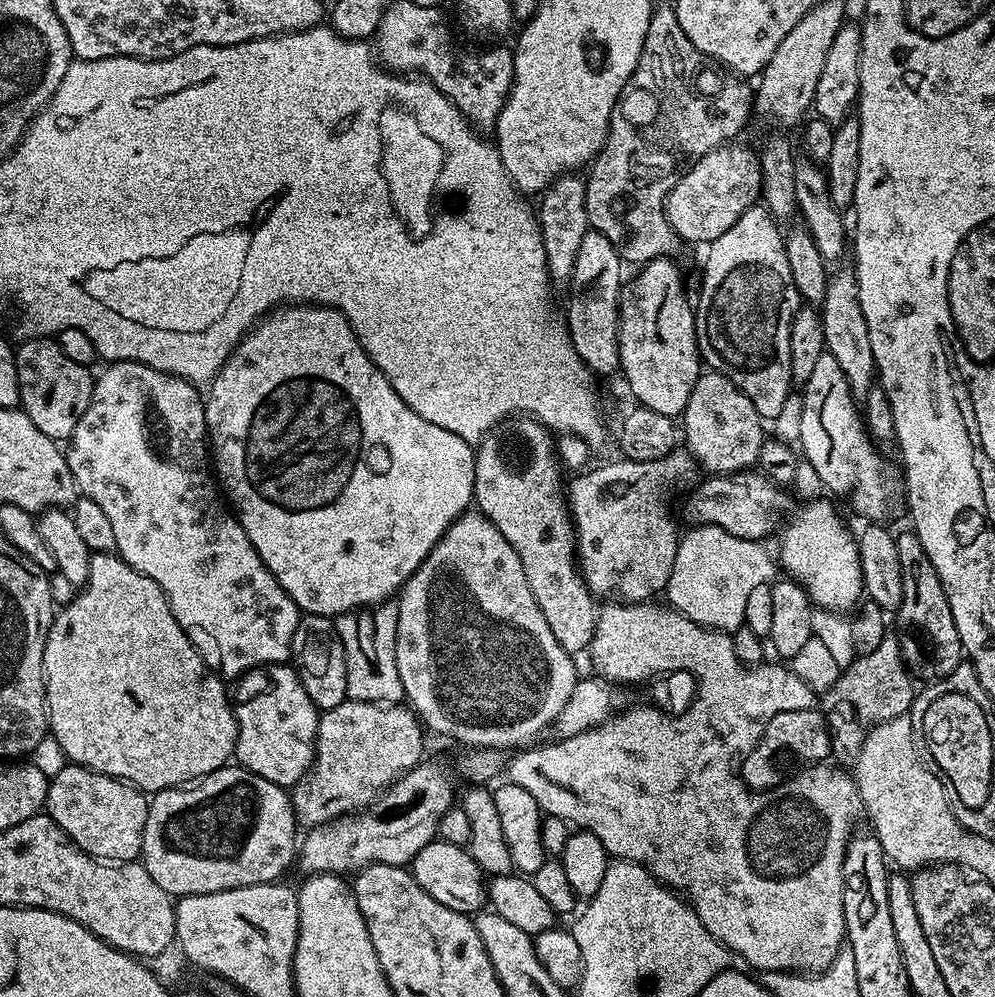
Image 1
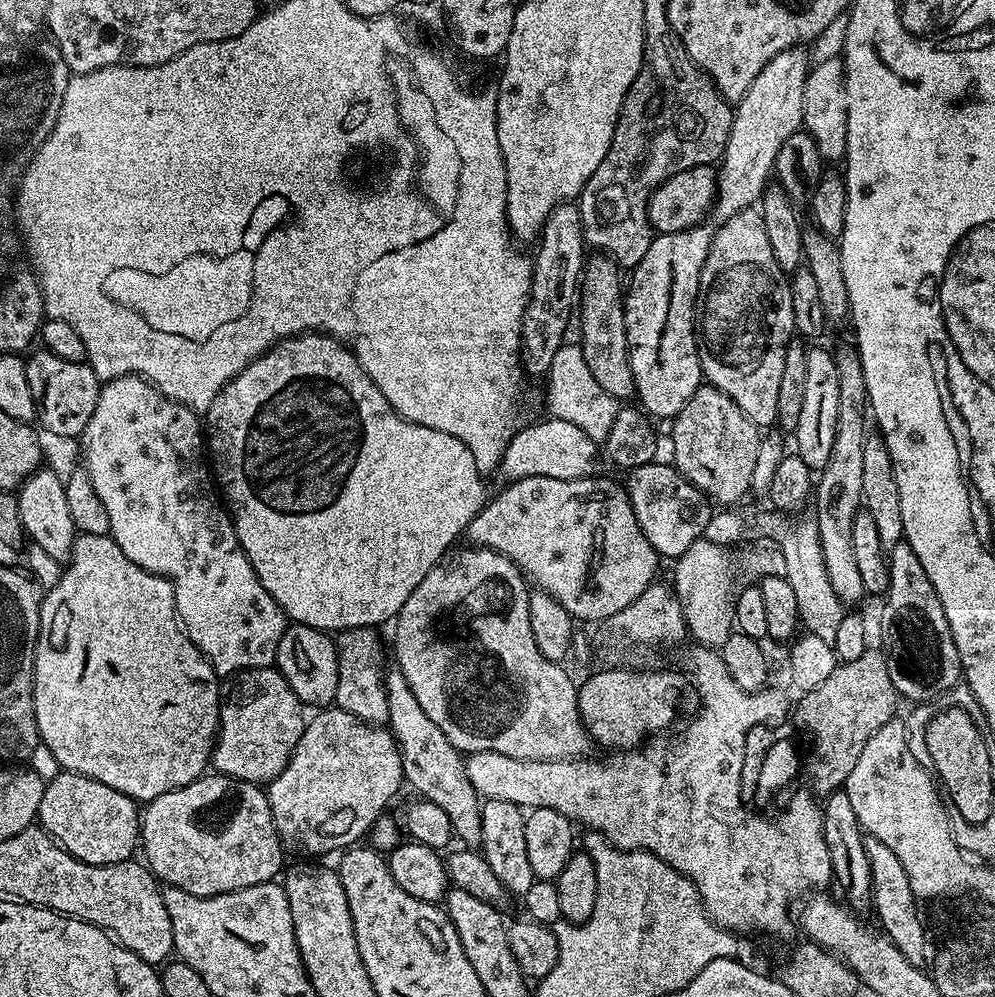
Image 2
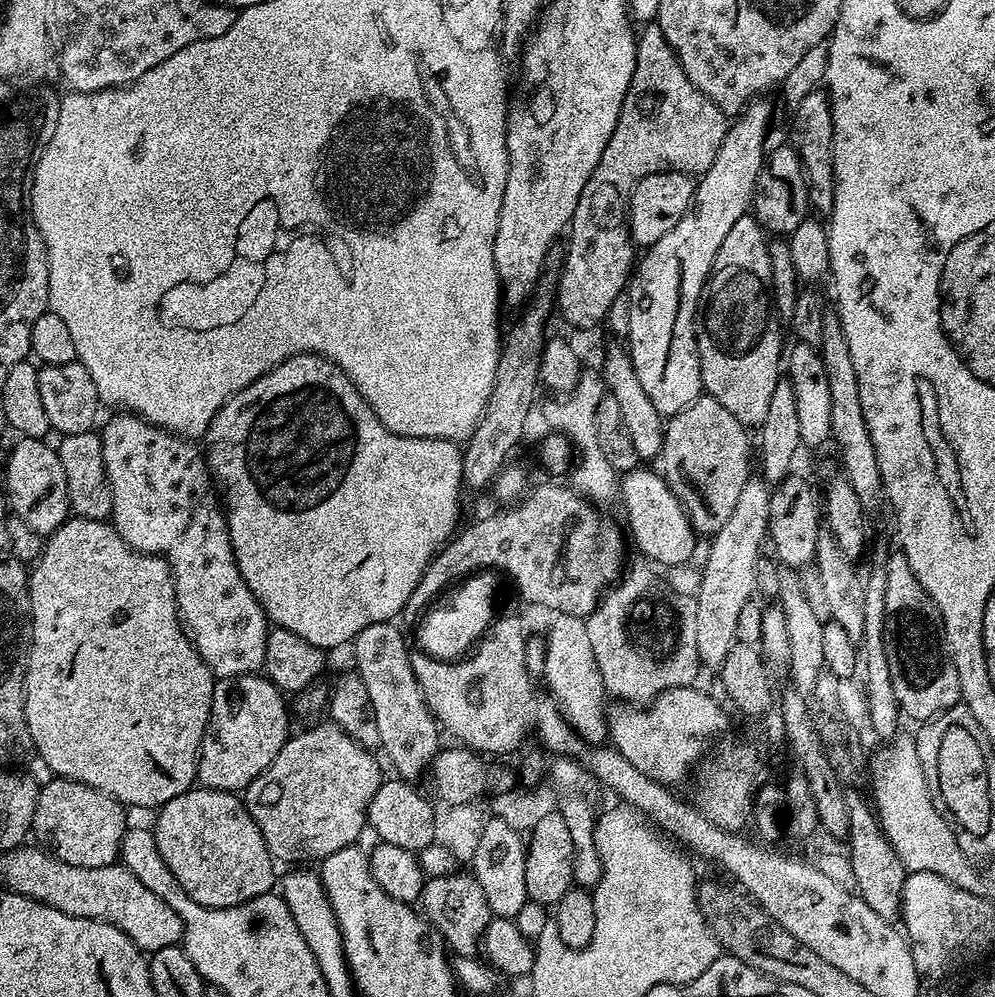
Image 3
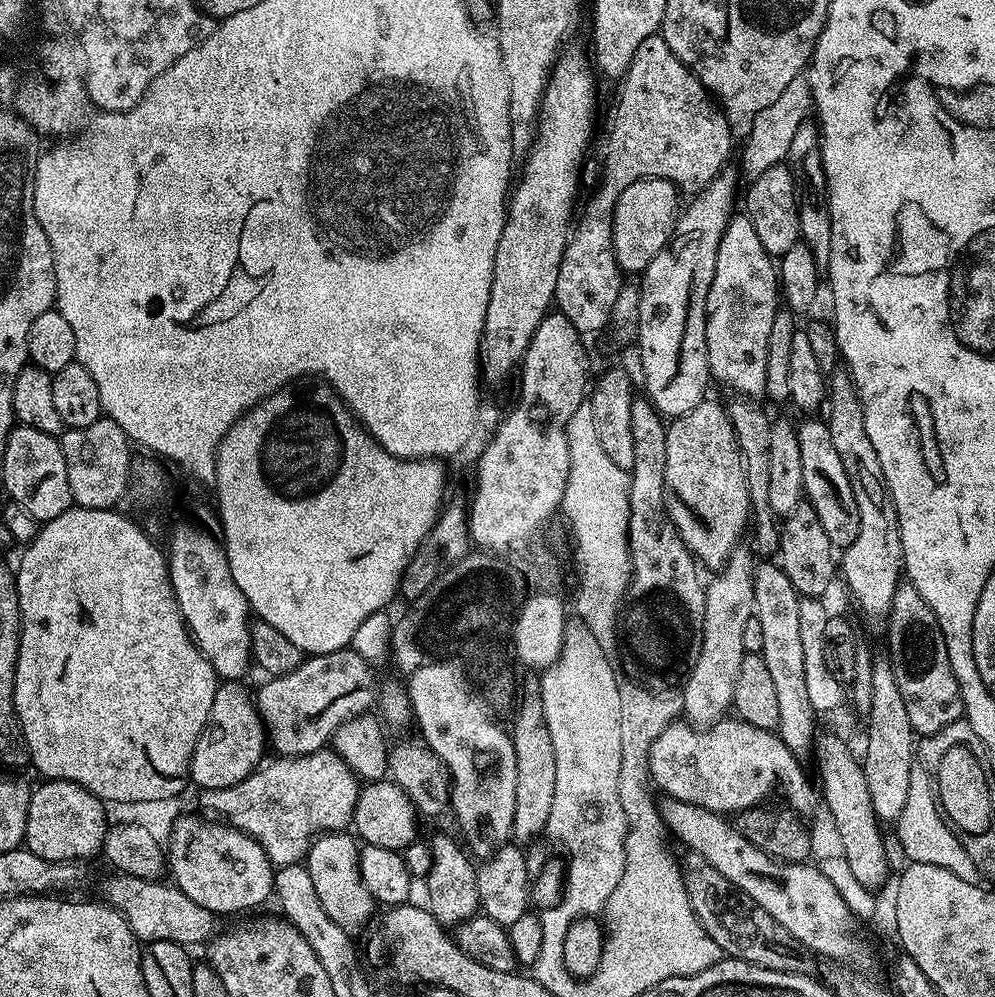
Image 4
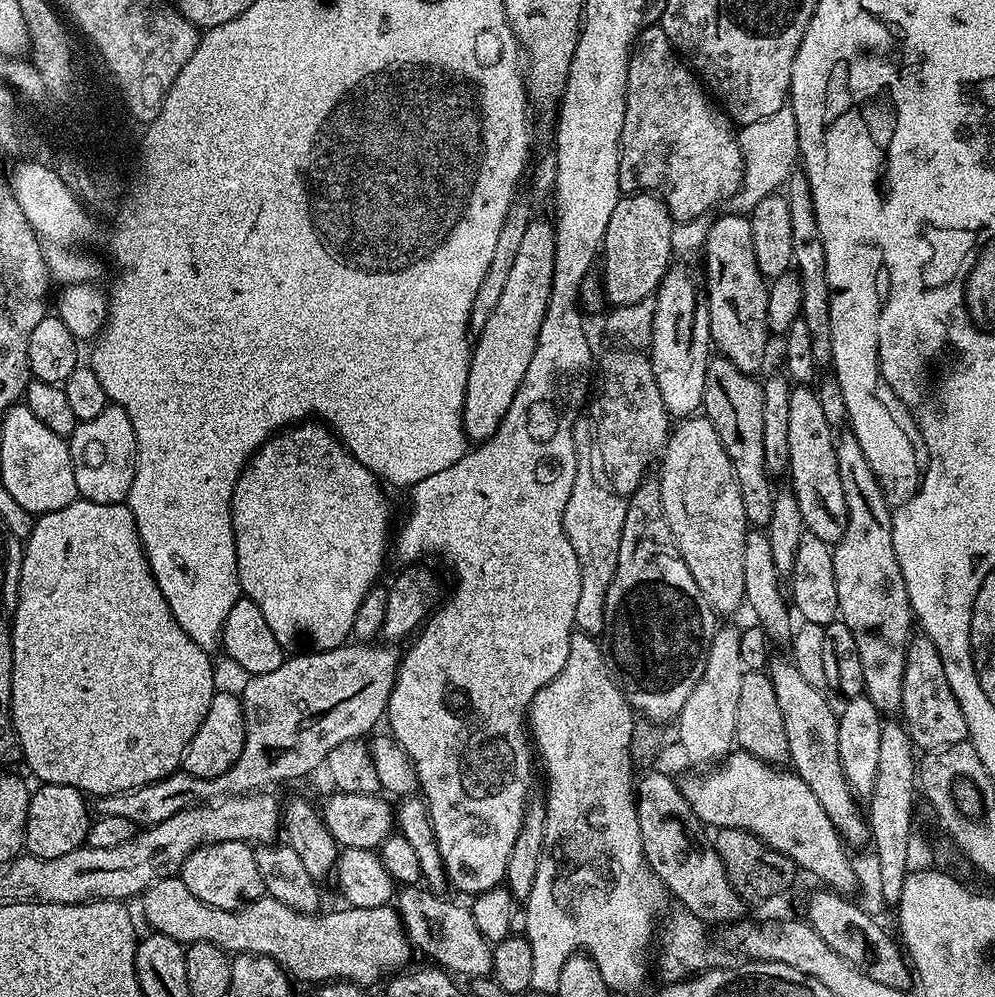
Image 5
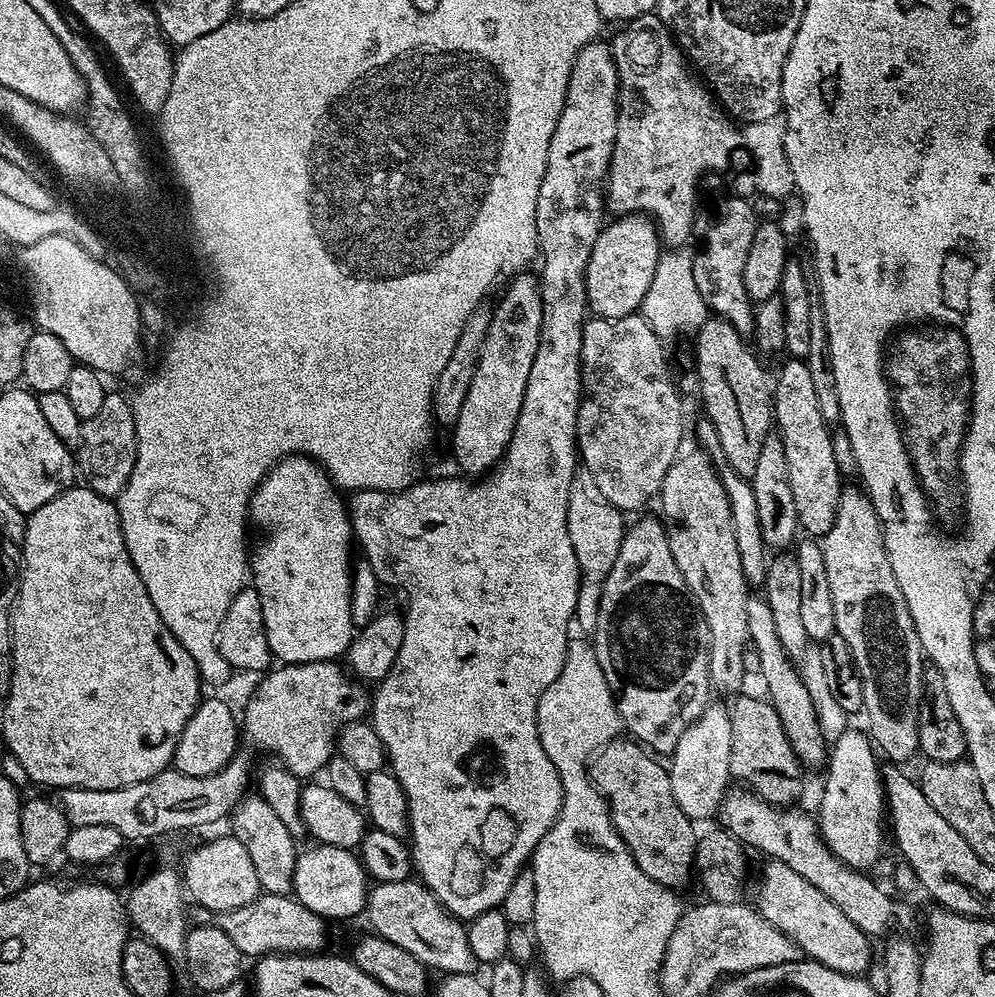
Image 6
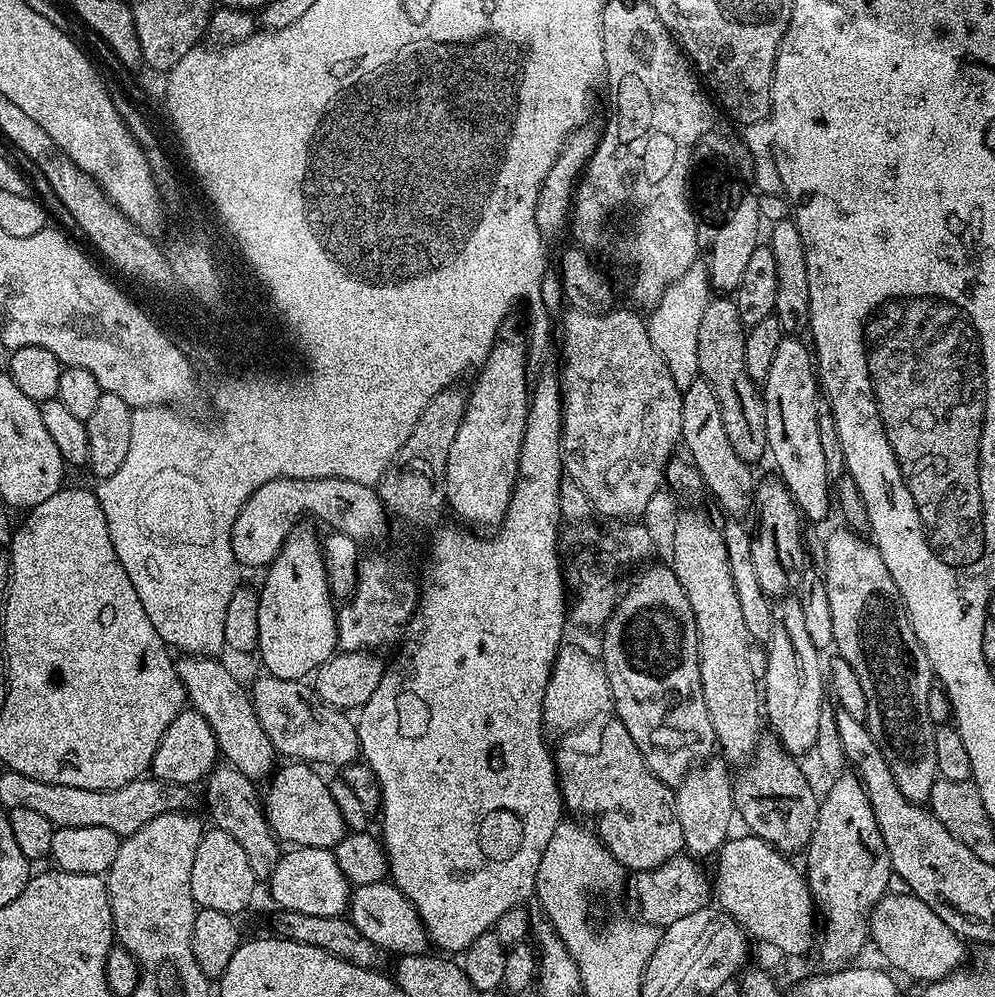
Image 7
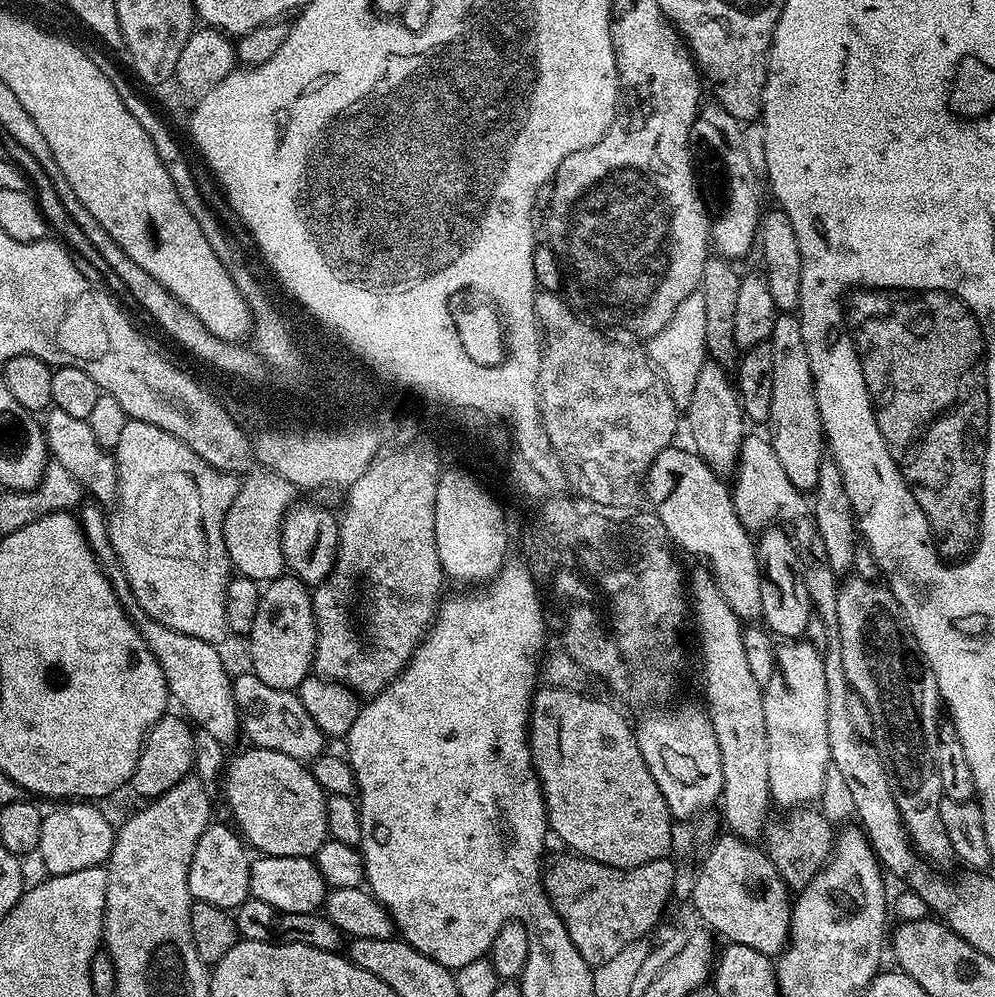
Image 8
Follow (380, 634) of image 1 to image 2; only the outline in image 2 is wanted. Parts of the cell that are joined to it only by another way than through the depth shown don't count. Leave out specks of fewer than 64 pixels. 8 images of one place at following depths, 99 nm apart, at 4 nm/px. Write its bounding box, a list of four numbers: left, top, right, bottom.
[335,628,388,726]

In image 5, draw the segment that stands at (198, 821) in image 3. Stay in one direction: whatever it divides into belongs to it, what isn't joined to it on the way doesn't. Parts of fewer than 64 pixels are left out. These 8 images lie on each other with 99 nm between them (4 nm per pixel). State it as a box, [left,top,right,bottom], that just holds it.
[178,840,265,910]

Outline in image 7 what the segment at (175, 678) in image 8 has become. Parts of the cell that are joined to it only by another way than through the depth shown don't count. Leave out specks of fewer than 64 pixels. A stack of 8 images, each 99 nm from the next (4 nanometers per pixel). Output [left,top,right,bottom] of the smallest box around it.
[176,654,278,782]

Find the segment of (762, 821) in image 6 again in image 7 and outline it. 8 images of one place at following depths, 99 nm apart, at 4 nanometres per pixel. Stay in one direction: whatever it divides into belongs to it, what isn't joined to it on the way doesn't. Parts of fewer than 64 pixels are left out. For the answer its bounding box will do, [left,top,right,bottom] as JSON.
[868,892,965,980]

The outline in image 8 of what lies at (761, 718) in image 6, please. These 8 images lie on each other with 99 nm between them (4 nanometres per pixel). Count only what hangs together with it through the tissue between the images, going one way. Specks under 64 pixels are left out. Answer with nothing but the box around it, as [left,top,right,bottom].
[766,810,834,889]

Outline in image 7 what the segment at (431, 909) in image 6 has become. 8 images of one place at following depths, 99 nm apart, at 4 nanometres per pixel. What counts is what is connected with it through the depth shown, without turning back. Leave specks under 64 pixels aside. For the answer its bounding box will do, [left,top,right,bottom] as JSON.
[346,879,429,957]

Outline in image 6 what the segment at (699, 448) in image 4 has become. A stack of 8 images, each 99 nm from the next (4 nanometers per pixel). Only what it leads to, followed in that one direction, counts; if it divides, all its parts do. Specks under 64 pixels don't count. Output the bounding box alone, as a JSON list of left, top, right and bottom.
[658,451,750,694]

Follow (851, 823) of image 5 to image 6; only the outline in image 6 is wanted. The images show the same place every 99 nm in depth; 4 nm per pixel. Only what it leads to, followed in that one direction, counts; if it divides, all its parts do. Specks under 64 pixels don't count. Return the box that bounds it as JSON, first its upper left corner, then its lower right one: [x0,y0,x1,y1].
[746,595,830,765]

